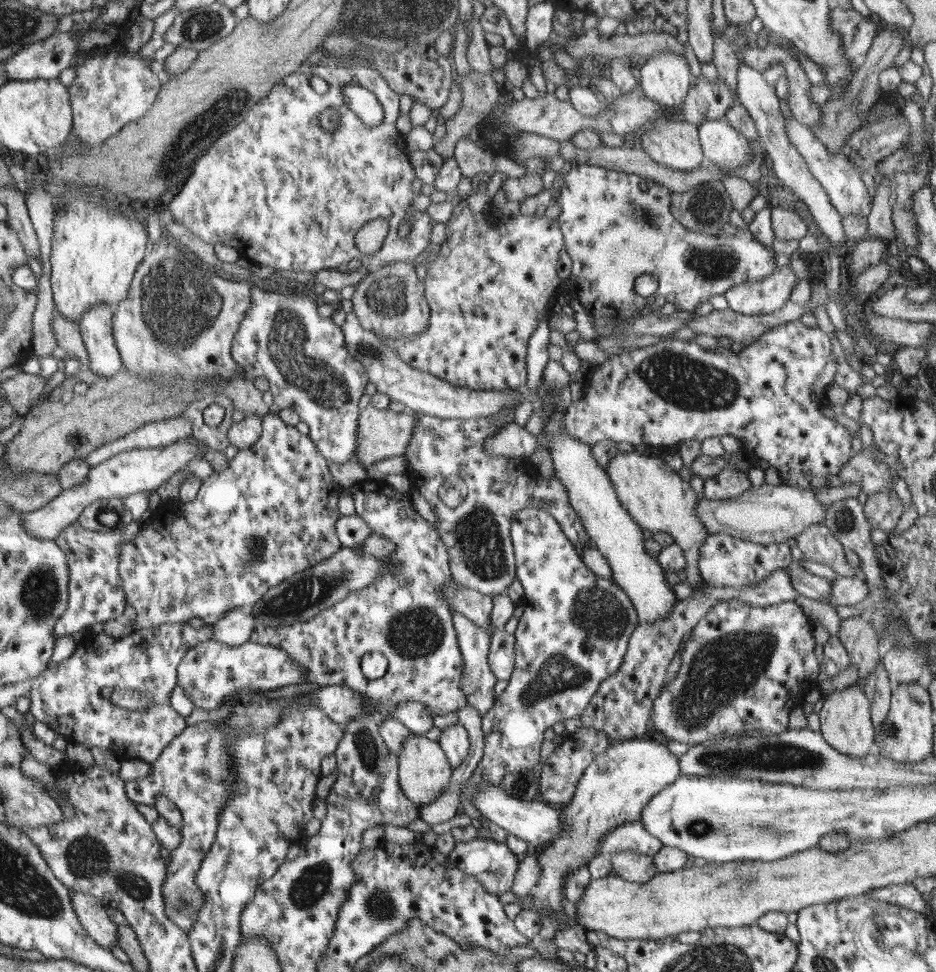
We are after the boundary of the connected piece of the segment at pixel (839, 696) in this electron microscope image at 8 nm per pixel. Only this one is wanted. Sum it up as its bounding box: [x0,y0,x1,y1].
[819,682,874,756]

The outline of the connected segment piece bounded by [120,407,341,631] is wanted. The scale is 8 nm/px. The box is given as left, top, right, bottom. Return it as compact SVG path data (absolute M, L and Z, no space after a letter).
M274 407L271 412L268 412L264 417L262 417L262 430L259 434L259 439L257 443L254 443L251 448L242 449L238 451L232 461L229 461L229 466L226 470L222 472L214 472L212 475L207 477L200 487L196 498L190 502L184 501L176 501L162 504L159 508L153 511L153 516L151 517L150 524L148 524L145 528L139 530L138 534L134 536L131 540L126 541L126 543L122 543L121 557L120 557L120 576L124 578L124 590L126 592L126 596L129 597L130 605L134 606L136 609L136 620L130 622L133 631L138 629L146 629L161 626L162 624L167 623L180 623L180 622L188 622L193 618L200 618L206 623L206 625L214 625L218 623L226 613L233 611L238 607L252 607L255 606L268 592L270 589L274 587L278 587L278 584L290 579L290 576L297 575L298 573L302 573L308 568L312 568L317 566L320 563L324 563L327 559L330 559L330 556L335 555L341 546L341 542L338 538L337 534L337 523L338 518L340 518L341 514L338 511L338 496L340 496L341 489L336 485L336 479L332 475L332 470L329 468L328 460L326 460L326 456L320 451L317 447L316 442L309 436L302 434L296 429L294 426L287 425L278 415L277 409Z

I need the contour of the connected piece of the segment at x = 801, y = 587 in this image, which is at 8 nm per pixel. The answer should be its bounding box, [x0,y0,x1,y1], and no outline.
[787,563,831,604]

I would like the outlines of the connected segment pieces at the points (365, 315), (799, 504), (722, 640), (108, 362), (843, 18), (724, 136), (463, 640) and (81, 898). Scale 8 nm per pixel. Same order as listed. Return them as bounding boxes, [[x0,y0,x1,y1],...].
[[350,261,430,339],[696,482,828,544],[650,600,822,745],[80,303,124,377],[830,8,883,61],[697,118,754,169],[452,613,497,717],[70,890,118,949]]

